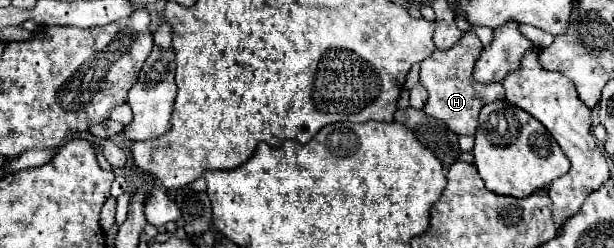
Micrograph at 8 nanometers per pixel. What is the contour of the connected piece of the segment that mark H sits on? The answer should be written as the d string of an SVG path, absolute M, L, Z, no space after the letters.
M469 30L453 48L435 50L425 62L421 62L421 84L429 92L429 100L423 110L427 116L445 122L455 134L473 136L479 110L489 102L505 100L505 90L501 84L481 84L473 80L473 66L481 54L481 48L483 44L479 42L477 34Z

